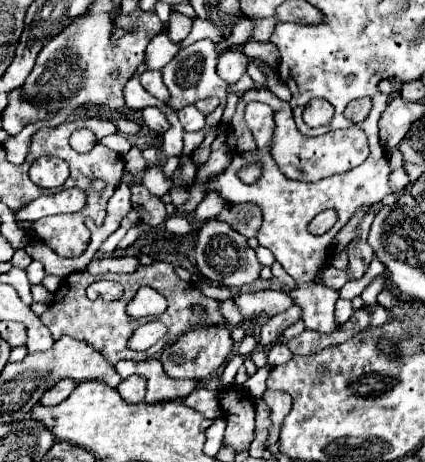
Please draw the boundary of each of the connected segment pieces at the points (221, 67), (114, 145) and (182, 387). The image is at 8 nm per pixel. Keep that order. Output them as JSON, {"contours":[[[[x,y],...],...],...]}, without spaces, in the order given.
{"contours":[[[[229,49],[223,55],[219,55],[219,63],[217,63],[217,73],[221,75],[221,79],[225,79],[229,85],[239,81],[239,77],[245,73],[249,59],[237,51],[237,49]]],[[[115,133],[115,135],[109,135],[109,137],[103,137],[101,139],[101,143],[103,145],[107,145],[109,149],[113,149],[113,151],[117,151],[119,155],[125,155],[133,145],[123,137],[123,135],[119,135],[119,133]]],[[[147,359],[141,363],[135,361],[119,361],[117,371],[123,379],[131,377],[133,373],[137,375],[145,375],[147,377],[147,403],[155,403],[155,401],[179,400],[187,396],[187,392],[191,392],[197,386],[197,381],[192,379],[171,379],[165,371],[159,359]]]]}

